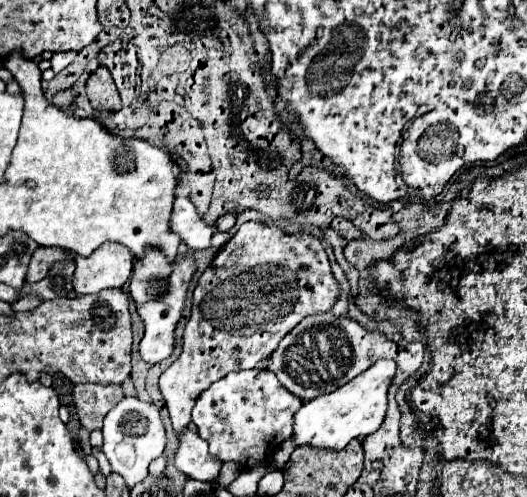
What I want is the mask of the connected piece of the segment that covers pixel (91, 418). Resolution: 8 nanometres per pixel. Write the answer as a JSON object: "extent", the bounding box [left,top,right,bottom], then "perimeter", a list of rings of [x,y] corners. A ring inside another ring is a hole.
{"extent":[73,383,125,431],"perimeter":[[[97,383],[75,385],[73,401],[81,425],[87,431],[103,429],[105,413],[109,413],[109,409],[113,409],[113,405],[117,405],[123,397],[125,395],[119,385],[97,385]]]}

